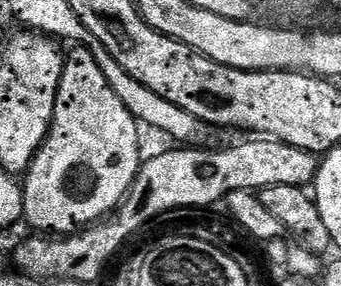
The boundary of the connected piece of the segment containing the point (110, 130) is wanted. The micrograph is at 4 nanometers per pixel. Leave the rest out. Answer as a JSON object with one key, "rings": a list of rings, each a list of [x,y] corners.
{"rings":[[[83,45],[73,49],[74,52],[65,56],[50,132],[26,168],[22,183],[25,222],[30,222],[38,233],[49,233],[54,237],[69,237],[75,234],[76,228],[82,229],[113,216],[130,194],[130,186],[144,162],[144,154],[138,148],[139,122],[112,91],[89,49]]]}

